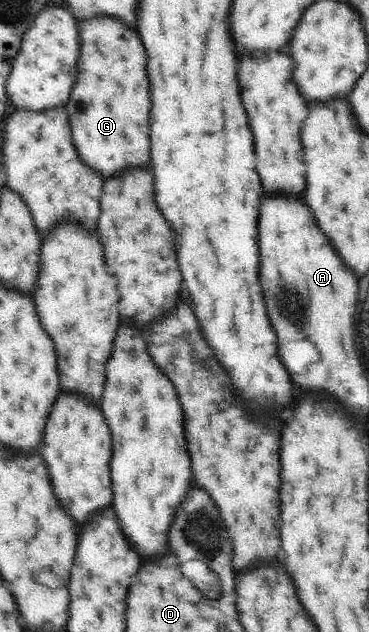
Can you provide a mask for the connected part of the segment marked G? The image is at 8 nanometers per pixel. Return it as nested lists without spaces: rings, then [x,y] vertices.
[[[93,17],[77,21],[81,35],[81,57],[77,81],[65,109],[79,157],[99,171],[113,177],[127,167],[149,165],[149,77],[147,55],[141,37],[117,17]]]

